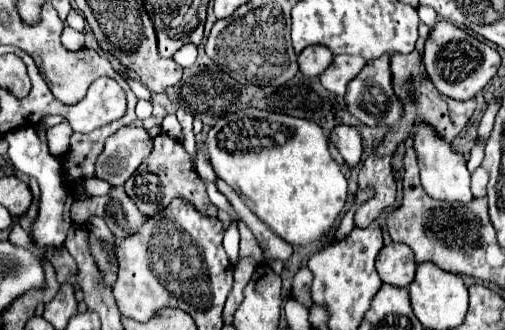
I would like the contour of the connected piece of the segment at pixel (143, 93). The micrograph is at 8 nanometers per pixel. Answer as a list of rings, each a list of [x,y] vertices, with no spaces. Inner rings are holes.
[[[124,76],[124,80],[128,82],[130,90],[136,94],[138,99],[150,101],[150,90],[148,90],[146,86],[142,86],[138,80],[134,80],[134,78],[130,78],[130,76]]]

